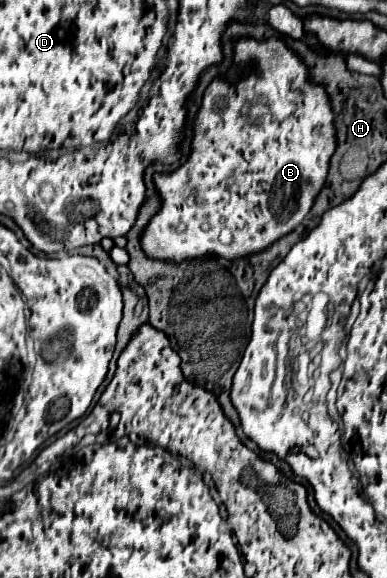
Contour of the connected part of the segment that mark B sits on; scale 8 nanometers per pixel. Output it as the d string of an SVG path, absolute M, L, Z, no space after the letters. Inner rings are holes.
M253 37L235 39L233 61L249 65L251 59L253 71L245 79L215 77L205 89L193 125L189 159L171 173L153 175L161 209L147 223L145 231L141 231L141 249L151 259L183 263L203 255L219 255L227 261L237 261L245 255L265 251L265 247L271 247L277 239L289 235L289 231L295 231L303 223L323 189L329 173L329 161L337 149L337 129L333 123L335 115L325 87L309 83L309 67L305 67L305 63L301 63L301 59L297 59L297 55L293 55L287 43L279 37L261 41ZM245 117L259 119L245 123Z

